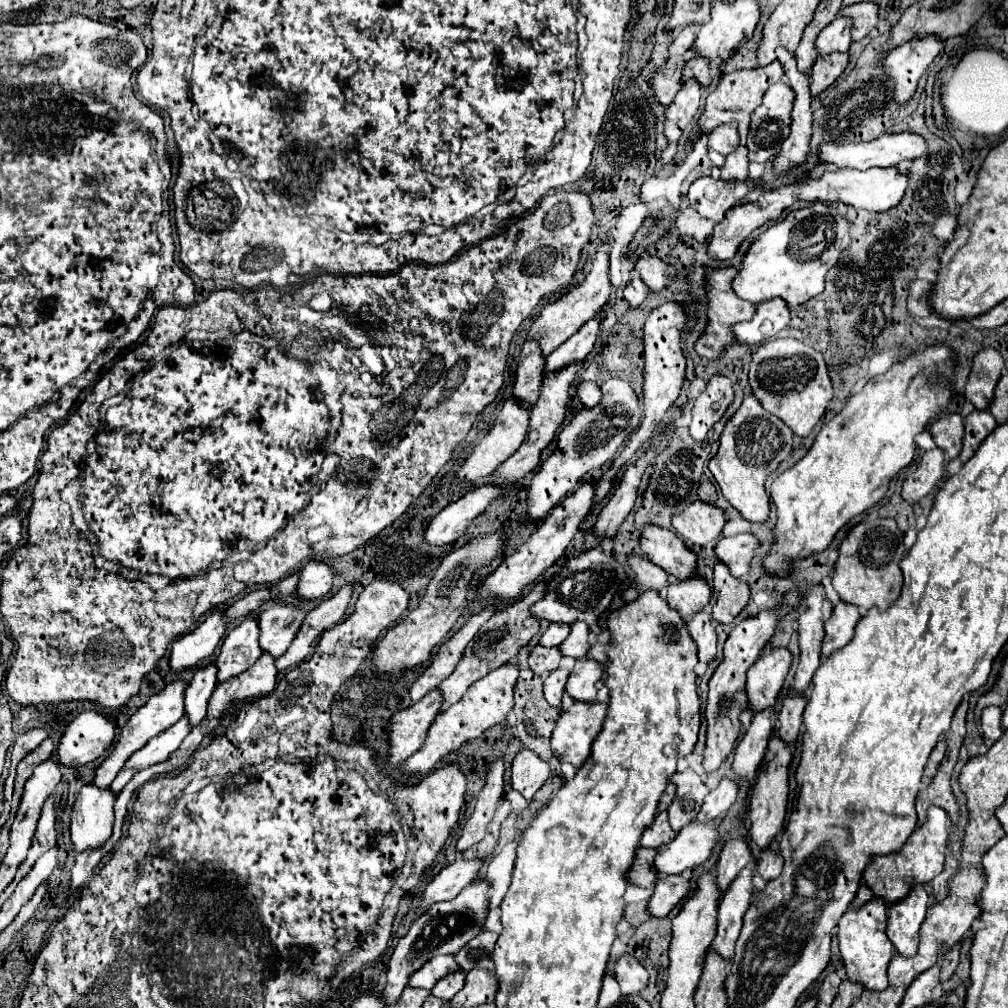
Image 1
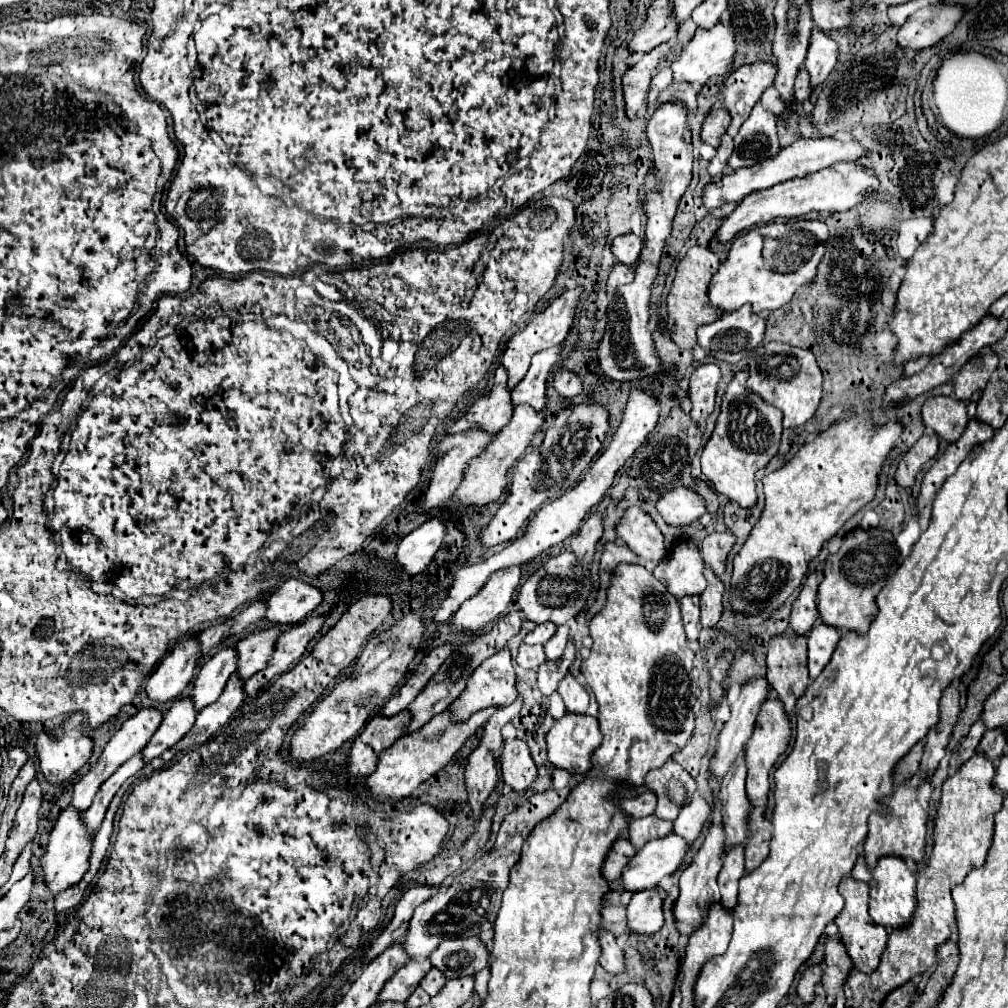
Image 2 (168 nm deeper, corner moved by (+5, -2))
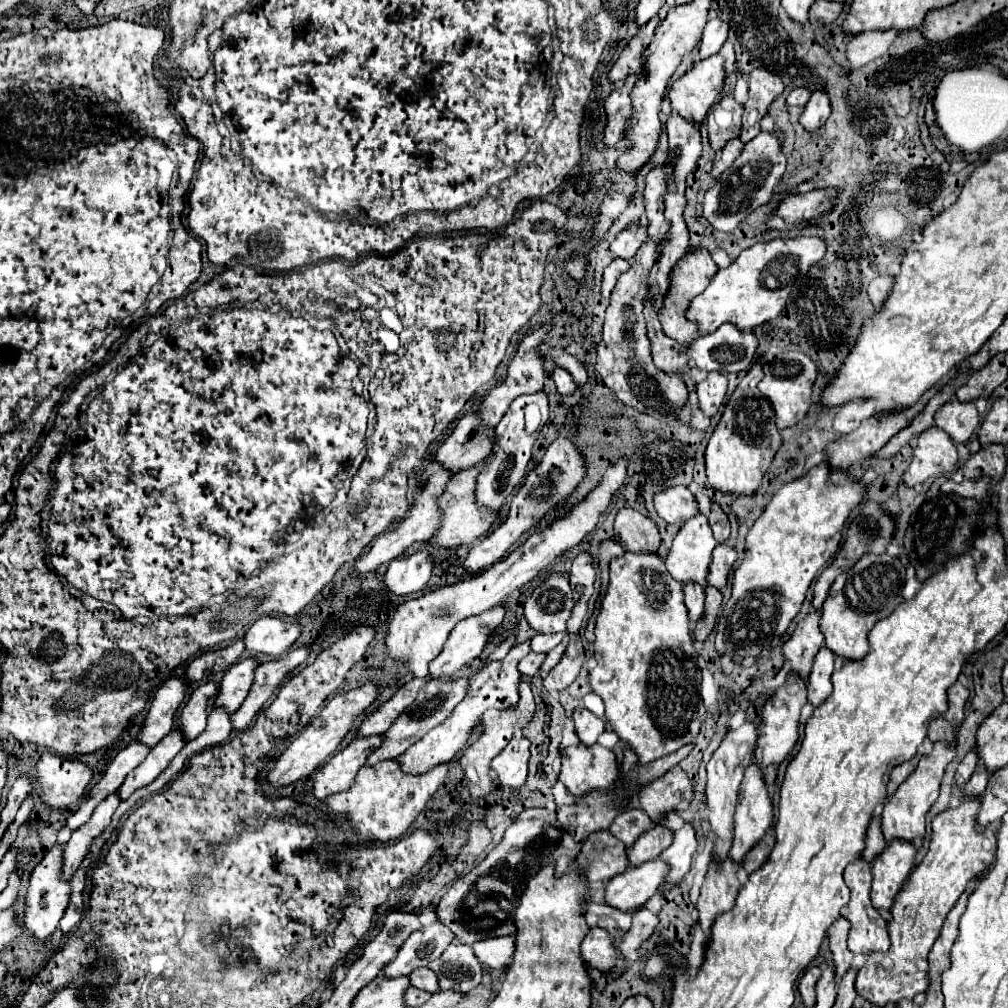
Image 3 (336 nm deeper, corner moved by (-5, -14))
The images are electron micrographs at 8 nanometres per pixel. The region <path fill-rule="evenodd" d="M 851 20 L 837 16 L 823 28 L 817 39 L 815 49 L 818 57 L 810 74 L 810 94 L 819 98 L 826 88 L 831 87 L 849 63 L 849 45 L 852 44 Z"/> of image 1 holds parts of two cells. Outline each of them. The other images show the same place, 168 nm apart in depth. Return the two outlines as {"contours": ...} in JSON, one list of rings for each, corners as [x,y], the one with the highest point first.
{"contours":[[[[837,16],[833,22],[827,24],[815,39],[818,57],[847,53],[852,44],[851,24],[851,20],[843,16]]],[[[834,53],[817,57],[810,74],[810,94],[819,98],[826,88],[831,87],[849,63],[848,53]]]]}

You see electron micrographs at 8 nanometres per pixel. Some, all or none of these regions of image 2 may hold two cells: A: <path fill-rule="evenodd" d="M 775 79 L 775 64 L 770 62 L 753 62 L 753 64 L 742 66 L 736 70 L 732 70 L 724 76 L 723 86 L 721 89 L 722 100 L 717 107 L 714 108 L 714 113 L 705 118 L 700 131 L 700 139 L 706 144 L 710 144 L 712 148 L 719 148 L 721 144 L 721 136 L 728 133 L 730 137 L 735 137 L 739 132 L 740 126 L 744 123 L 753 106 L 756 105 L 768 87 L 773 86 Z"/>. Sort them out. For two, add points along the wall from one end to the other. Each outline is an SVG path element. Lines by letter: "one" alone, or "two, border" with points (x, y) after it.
A: two, border (718, 104), (730, 116), (727, 132)

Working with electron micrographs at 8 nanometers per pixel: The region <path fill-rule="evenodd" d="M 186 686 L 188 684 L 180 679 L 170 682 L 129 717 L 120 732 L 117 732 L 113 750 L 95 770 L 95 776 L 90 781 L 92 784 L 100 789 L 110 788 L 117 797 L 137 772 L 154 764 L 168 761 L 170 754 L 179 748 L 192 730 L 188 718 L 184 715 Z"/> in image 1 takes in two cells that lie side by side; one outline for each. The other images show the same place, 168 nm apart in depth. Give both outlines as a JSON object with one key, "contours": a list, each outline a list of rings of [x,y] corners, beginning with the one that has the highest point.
{"contours":[[[[180,679],[170,682],[159,693],[151,696],[144,706],[141,706],[135,714],[129,717],[120,732],[117,732],[113,750],[95,770],[95,776],[90,781],[92,784],[100,789],[110,788],[113,780],[118,776],[118,772],[122,771],[124,764],[127,763],[128,758],[133,753],[146,746],[151,738],[173,727],[173,724],[176,724],[184,716],[184,692],[186,686],[188,684]]],[[[184,715],[176,724],[173,724],[173,727],[151,738],[146,746],[133,753],[111,784],[110,789],[114,792],[114,796],[117,797],[129,780],[140,770],[168,761],[170,754],[179,748],[191,730],[192,726],[189,725],[188,718]]]]}

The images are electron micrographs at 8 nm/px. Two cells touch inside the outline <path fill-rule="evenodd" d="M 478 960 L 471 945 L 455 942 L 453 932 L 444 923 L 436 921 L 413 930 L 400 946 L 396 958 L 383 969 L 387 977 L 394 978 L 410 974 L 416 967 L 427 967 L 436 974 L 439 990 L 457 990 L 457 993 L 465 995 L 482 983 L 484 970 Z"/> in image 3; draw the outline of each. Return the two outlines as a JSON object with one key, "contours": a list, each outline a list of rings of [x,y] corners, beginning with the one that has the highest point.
{"contours":[[[[432,922],[430,926],[421,926],[400,946],[396,958],[383,969],[389,978],[410,974],[416,967],[427,967],[455,942],[454,934],[444,923]]],[[[454,942],[427,968],[436,974],[439,990],[457,990],[465,995],[482,983],[483,967],[471,945]]]]}

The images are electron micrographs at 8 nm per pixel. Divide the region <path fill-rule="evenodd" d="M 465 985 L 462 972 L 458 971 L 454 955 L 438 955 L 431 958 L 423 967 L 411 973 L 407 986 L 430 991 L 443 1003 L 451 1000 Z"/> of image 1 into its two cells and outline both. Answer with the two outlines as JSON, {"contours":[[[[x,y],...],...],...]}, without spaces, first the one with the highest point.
{"contours":[[[[438,955],[423,964],[423,967],[412,972],[407,986],[430,991],[435,986],[436,981],[453,971],[458,971],[454,955]]],[[[448,972],[447,976],[443,976],[439,981],[436,981],[436,984],[433,986],[433,989],[430,990],[430,993],[432,996],[441,999],[443,1003],[446,1003],[463,988],[463,985],[465,985],[465,978],[462,972]]]]}

